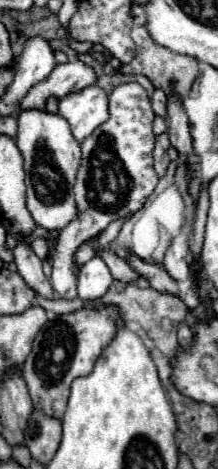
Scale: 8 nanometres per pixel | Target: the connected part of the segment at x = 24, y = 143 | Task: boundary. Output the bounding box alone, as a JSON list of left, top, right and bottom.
[17,108,81,230]

